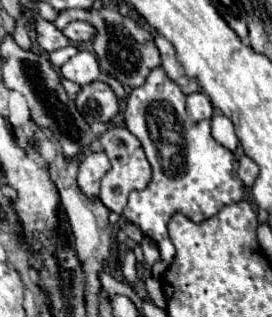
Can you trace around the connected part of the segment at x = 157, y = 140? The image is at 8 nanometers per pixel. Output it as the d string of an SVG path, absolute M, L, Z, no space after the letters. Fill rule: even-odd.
M163 66L149 72L147 80L131 88L125 106L125 126L141 142L145 156L151 164L153 178L147 188L129 194L129 204L123 210L125 220L139 226L141 232L151 238L161 258L151 266L153 278L161 278L165 270L175 260L175 248L167 234L167 222L173 212L183 212L191 220L199 222L213 216L225 204L243 200L243 184L239 176L233 176L237 162L231 150L221 146L211 136L211 122L191 122L185 112L185 94L179 86L165 74Z

